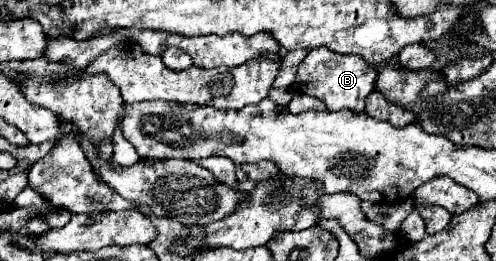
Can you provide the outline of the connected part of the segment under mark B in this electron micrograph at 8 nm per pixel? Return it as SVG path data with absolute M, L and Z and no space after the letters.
M316 48L316 50L308 52L304 62L300 62L300 68L296 74L296 84L300 86L300 90L304 94L324 100L328 110L350 108L354 112L362 112L366 96L374 90L376 74L378 74L376 68L370 66L362 56L344 56L344 54L336 54L328 48Z

